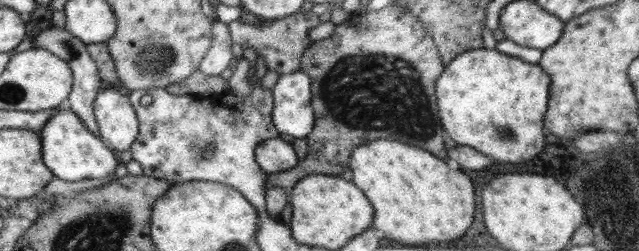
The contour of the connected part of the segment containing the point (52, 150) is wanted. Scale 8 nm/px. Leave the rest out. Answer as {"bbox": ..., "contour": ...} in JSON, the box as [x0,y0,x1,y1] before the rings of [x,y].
{"bbox":[38,103,115,182],"contour":[[[66,103],[53,109],[54,115],[38,132],[41,139],[43,162],[56,173],[57,178],[75,182],[88,178],[105,178],[115,172],[115,154],[97,138],[84,122],[66,106]]]}

